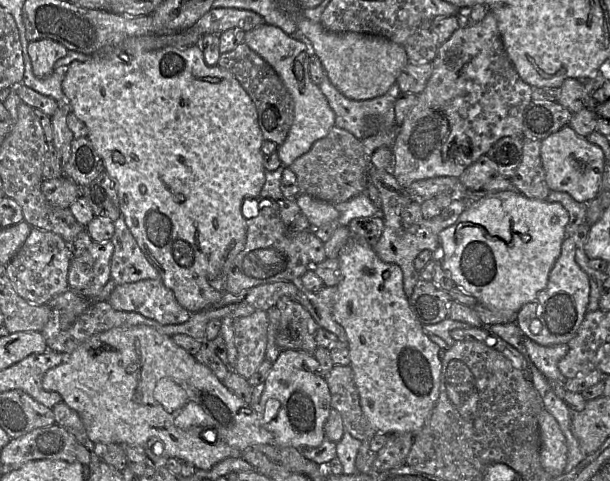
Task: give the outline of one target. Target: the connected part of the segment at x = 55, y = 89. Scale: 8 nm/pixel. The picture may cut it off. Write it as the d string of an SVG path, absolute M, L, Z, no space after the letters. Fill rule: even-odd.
M19 36L21 43L21 50L24 61L24 75L22 83L34 91L53 98L62 106L66 106L66 96L62 90L62 83L65 77L67 66L63 66L54 70L54 72L45 79L39 79L33 74L31 60L28 53L24 53L22 49L22 40Z

